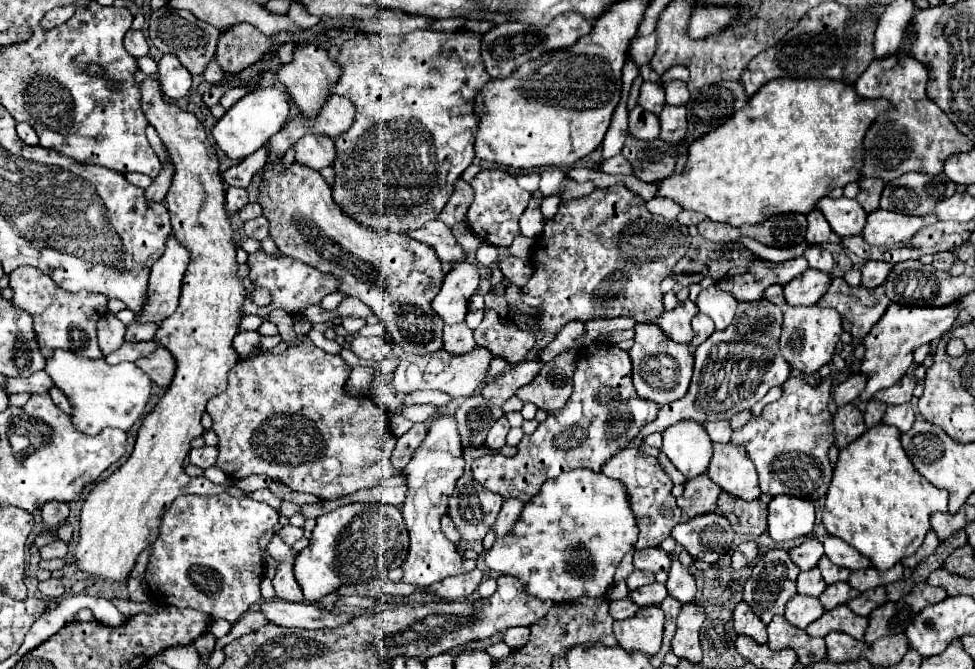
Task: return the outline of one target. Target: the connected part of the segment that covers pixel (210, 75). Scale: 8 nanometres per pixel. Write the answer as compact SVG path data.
M213 60L211 66L207 66L203 78L205 78L205 82L209 82L209 84L219 84L219 82L225 78L225 74L219 70L219 64Z

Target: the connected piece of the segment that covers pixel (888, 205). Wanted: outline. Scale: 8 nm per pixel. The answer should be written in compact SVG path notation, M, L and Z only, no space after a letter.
M911 172L905 176L895 178L893 182L885 184L885 190L881 194L881 208L883 210L891 210L897 214L909 214L909 216L931 216L933 208L943 200L953 196L957 190L957 186L951 184L951 180L941 172L937 176L929 176L929 174L919 174L919 172Z

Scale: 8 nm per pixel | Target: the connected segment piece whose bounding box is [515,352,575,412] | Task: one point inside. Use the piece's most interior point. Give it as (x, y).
(551, 388)

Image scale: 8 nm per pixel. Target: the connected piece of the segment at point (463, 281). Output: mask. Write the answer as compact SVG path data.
M463 262L463 266L453 266L445 276L439 294L433 298L431 308L443 318L445 324L463 322L467 314L467 304L479 286L479 270L475 264Z

